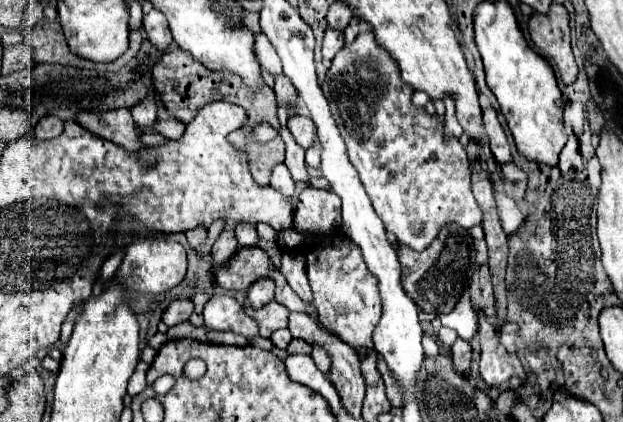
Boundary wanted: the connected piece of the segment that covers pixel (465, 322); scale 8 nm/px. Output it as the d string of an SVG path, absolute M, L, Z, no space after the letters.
M464 291L464 295L460 297L460 301L456 303L456 307L452 309L452 313L448 315L440 315L440 321L444 327L454 329L462 339L470 341L472 335L478 329L478 317L470 307L470 297L468 291Z

